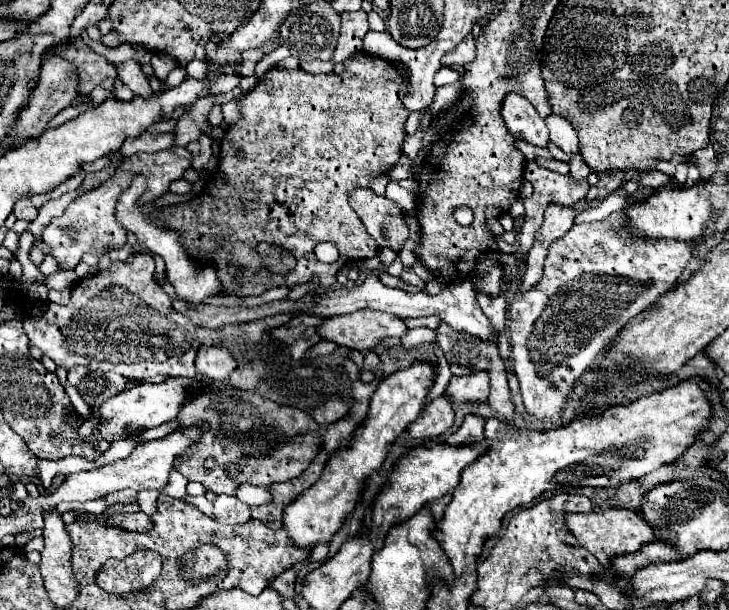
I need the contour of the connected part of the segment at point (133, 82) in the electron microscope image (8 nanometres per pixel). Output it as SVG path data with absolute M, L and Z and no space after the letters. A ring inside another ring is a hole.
M132 60L120 64L120 66L118 66L118 76L120 76L120 80L122 80L134 94L138 94L138 96L148 96L148 94L152 94L150 84L148 84L148 78L146 78L146 76L142 74L142 70L140 70L140 64L136 64L136 62L132 62Z

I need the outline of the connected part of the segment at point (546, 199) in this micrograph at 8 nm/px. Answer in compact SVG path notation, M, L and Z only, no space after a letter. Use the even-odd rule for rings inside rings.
M526 162L526 168L524 168L524 178L528 182L532 182L534 186L534 194L530 198L524 200L524 206L526 206L526 214L520 222L520 232L518 232L518 252L522 256L522 262L526 260L532 244L534 244L534 234L538 232L538 228L542 226L542 218L544 218L544 212L550 204L560 204L560 206L572 206L576 204L578 200L582 200L588 192L588 182L574 182L570 176L562 176L562 174L556 174L552 170L546 170L546 168L540 168L536 162Z

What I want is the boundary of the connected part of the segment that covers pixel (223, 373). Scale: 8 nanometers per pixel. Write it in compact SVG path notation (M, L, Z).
M200 346L196 354L196 372L224 382L232 370L236 368L236 360L226 348L216 348L216 346Z

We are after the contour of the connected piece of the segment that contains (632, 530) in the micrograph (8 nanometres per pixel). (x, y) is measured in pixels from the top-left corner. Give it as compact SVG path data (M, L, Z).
M600 508L598 512L592 510L590 514L564 514L564 520L574 538L586 550L590 550L604 568L608 568L608 558L636 552L642 544L656 540L654 530L640 518L640 514L626 508Z

